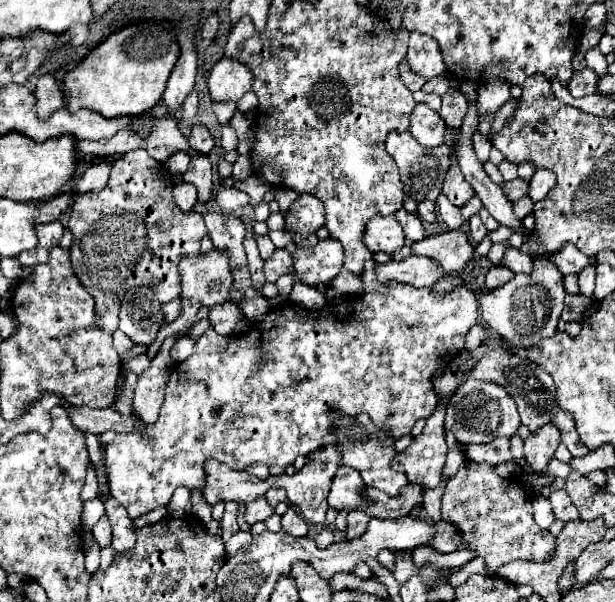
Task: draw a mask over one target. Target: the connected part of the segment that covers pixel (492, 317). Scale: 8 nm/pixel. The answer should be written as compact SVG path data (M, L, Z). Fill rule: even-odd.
M534 256L532 274L516 274L508 284L490 292L480 292L478 302L482 320L492 330L518 348L526 348L556 332L556 322L564 308L564 296L566 292L562 286L562 274L556 272L556 266L548 258Z

